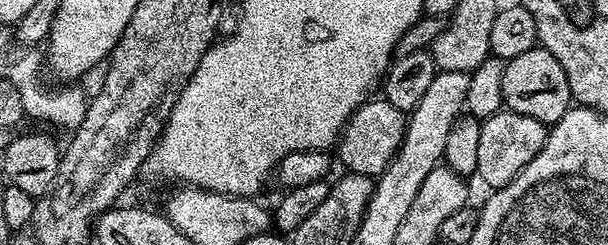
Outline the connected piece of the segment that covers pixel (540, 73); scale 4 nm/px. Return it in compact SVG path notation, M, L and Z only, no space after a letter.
M536 46L532 50L524 50L524 54L516 54L516 58L506 61L504 70L503 105L516 114L524 114L524 118L536 118L541 124L553 126L557 120L572 106L568 90L568 74L564 74L564 66L552 58L547 48Z

